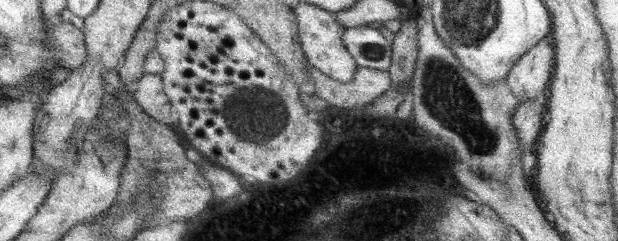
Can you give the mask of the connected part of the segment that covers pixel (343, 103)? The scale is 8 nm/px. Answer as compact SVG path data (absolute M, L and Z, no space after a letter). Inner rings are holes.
M307 64L307 71L310 75L310 84L313 84L314 94L318 100L324 100L332 109L351 109L365 104L370 104L374 99L377 99L381 94L390 90L392 87L392 79L390 73L386 71L374 70L371 68L358 67L355 70L355 76L352 77L349 83L341 83L329 76L326 76L320 70L314 68L312 65Z

